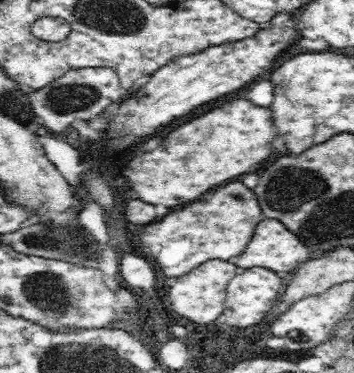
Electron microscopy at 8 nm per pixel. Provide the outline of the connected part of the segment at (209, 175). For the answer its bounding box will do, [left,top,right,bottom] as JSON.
[125,100,277,208]

